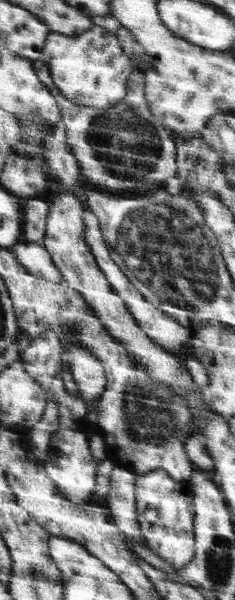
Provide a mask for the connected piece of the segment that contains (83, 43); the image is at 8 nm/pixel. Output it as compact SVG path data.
M93 25L85 33L75 36L51 32L50 36L47 37L45 51L41 57L49 67L51 80L58 87L60 94L67 99L71 99L71 102L93 108L107 108L109 105L126 98L128 77L134 69L127 55L123 53L121 44L117 41L115 35L98 25Z

